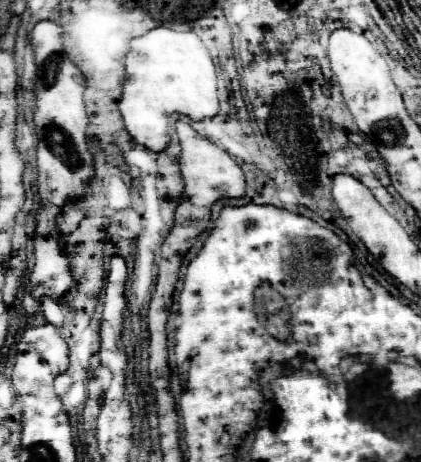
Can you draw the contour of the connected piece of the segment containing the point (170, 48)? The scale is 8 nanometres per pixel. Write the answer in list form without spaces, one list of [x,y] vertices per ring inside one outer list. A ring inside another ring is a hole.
[[[155,27],[131,41],[127,53],[127,79],[119,103],[129,135],[143,147],[159,153],[169,145],[169,115],[181,113],[193,121],[215,117],[219,113],[215,65],[207,47],[193,33],[181,33],[167,27]]]

